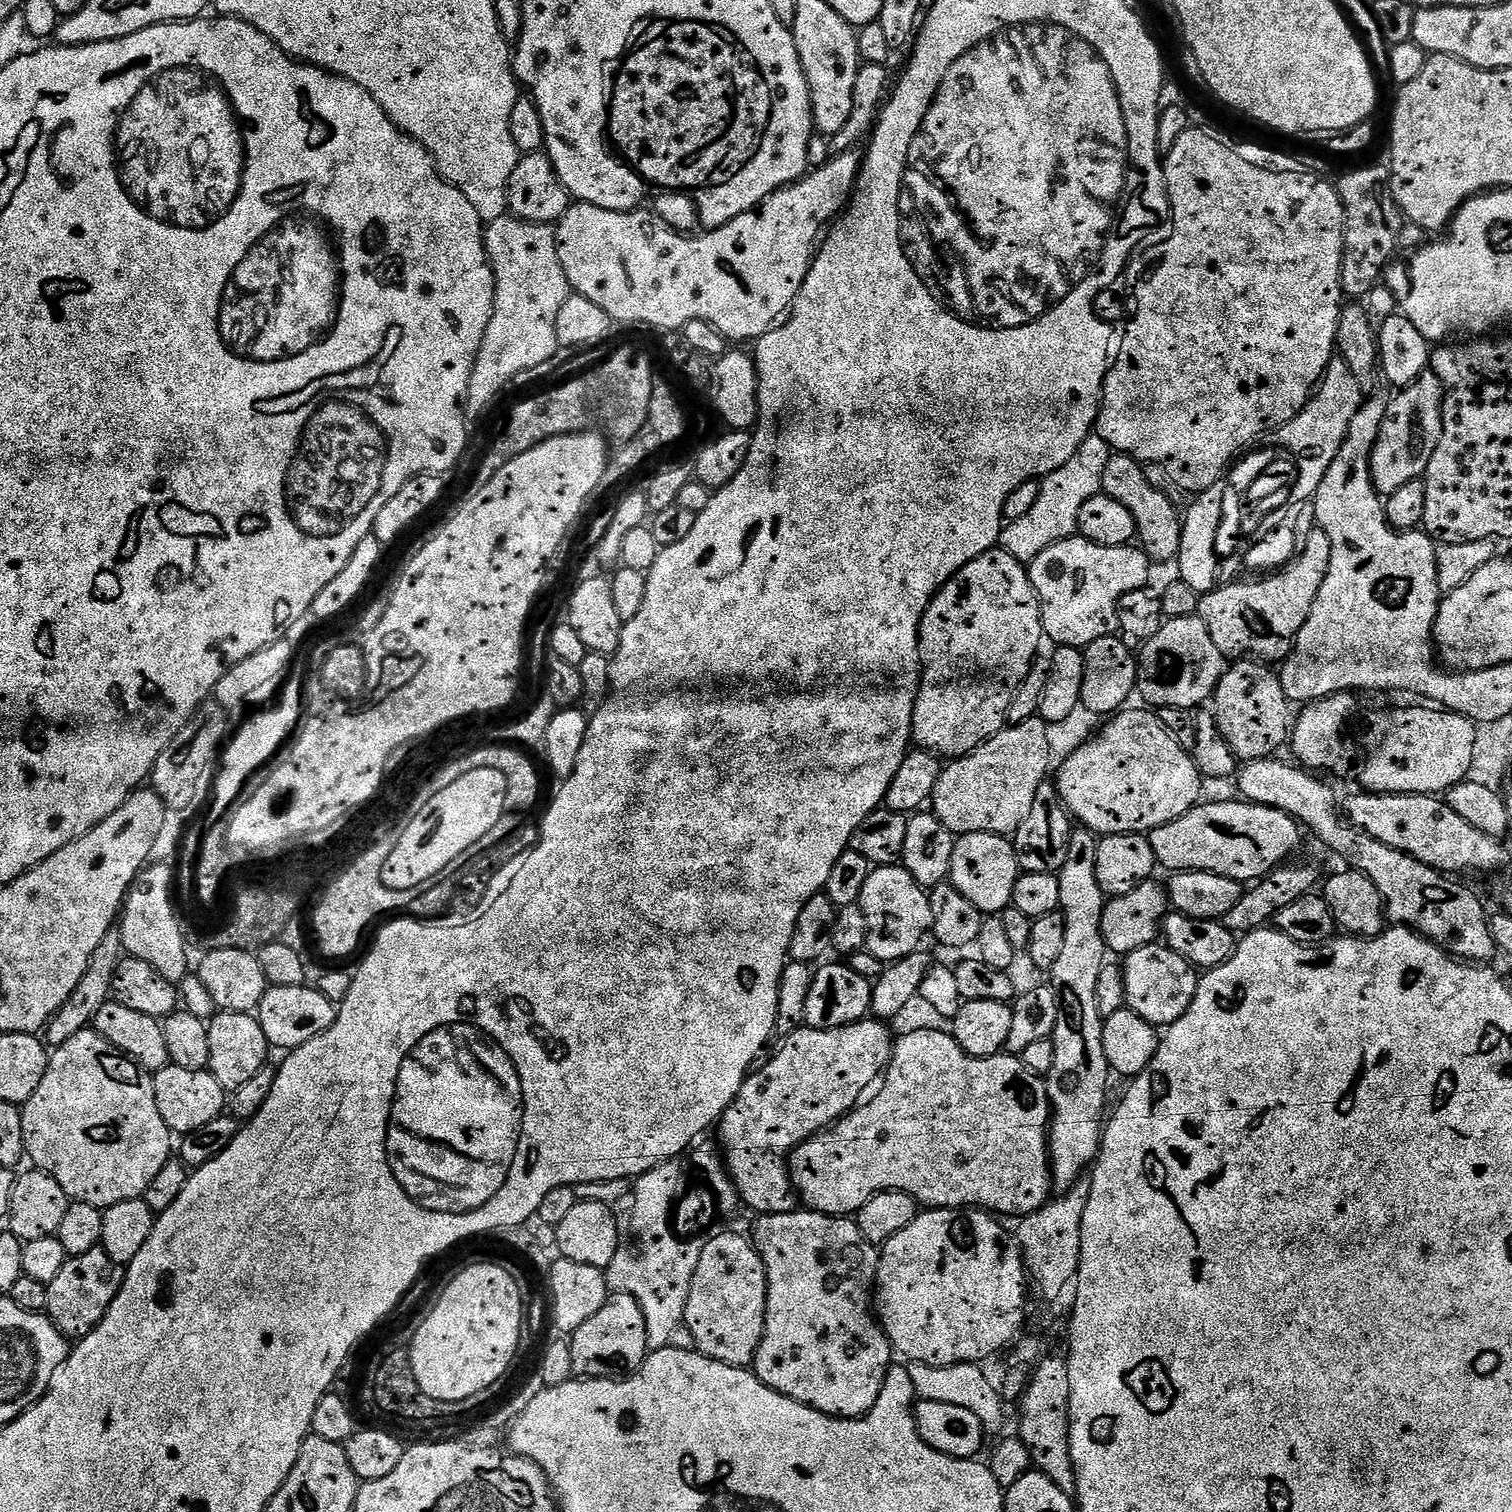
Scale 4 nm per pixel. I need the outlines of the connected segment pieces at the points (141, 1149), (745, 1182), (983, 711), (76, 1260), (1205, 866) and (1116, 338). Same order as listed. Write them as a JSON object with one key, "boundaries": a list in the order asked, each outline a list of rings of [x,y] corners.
{"boundaries":[[[[85,1030],[74,1034],[74,1038],[70,1038],[70,1042],[66,1042],[61,1048],[57,1048],[51,1053],[48,1069],[42,1078],[41,1084],[38,1085],[38,1090],[34,1090],[31,1098],[22,1105],[24,1151],[27,1159],[29,1161],[32,1159],[36,1163],[33,1165],[39,1171],[51,1174],[58,1182],[58,1186],[62,1186],[62,1190],[66,1190],[69,1201],[78,1204],[89,1204],[103,1210],[114,1206],[118,1202],[141,1199],[146,1186],[150,1186],[150,1182],[154,1182],[158,1170],[162,1170],[162,1166],[166,1166],[166,1162],[174,1152],[174,1140],[172,1144],[174,1133],[172,1129],[166,1126],[162,1114],[158,1114],[158,1102],[156,1101],[152,1082],[153,1077],[145,1069],[141,1068],[136,1061],[130,1060],[127,1056],[117,1052],[115,1046],[106,1038],[102,1038],[95,1030]]],[[[865,1018],[850,1026],[837,1028],[805,1026],[783,1037],[782,1043],[784,1045],[777,1050],[776,1057],[769,1064],[761,1063],[744,1081],[742,1090],[718,1121],[718,1146],[728,1166],[728,1175],[736,1183],[736,1192],[741,1201],[745,1205],[749,1204],[760,1216],[797,1211],[798,1197],[790,1175],[792,1151],[809,1136],[831,1128],[837,1120],[848,1115],[861,1103],[860,1095],[872,1083],[875,1085],[881,1079],[882,1073],[892,1061],[894,1033],[885,1021]]],[[[993,550],[970,561],[961,572],[956,573],[940,587],[940,591],[929,602],[920,623],[920,687],[916,690],[916,705],[912,715],[912,739],[915,747],[925,752],[933,752],[941,758],[959,758],[970,755],[975,748],[982,746],[994,734],[1001,732],[1008,724],[1012,696],[1037,659],[1036,651],[1040,648],[1040,640],[1044,639],[1044,627],[1040,621],[1040,599],[1030,582],[1027,567],[1018,558],[1003,550]]],[[[100,1246],[81,1256],[69,1258],[62,1266],[62,1271],[58,1273],[58,1278],[47,1284],[46,1315],[69,1338],[89,1336],[100,1325],[106,1310],[110,1310],[114,1298],[120,1293],[125,1271],[125,1265],[115,1264]]],[[[1243,799],[1220,800],[1217,804],[1197,803],[1182,818],[1169,824],[1158,826],[1147,833],[1150,846],[1156,855],[1157,865],[1161,869],[1169,868],[1169,873],[1206,871],[1241,882],[1255,882],[1265,879],[1285,863],[1284,860],[1300,844],[1301,825],[1293,816],[1287,816],[1282,810],[1250,804]]],[[[1164,174],[1160,179],[1160,184],[1164,184],[1164,208],[1168,212],[1152,212],[1152,224],[1148,224],[1148,232],[1132,244],[1132,249],[1128,248],[1128,256],[1124,256],[1124,264],[1120,267],[1120,272],[1092,296],[1092,320],[1108,332],[1108,344],[1106,346],[1106,370],[1100,372],[1100,379],[1106,381],[1108,375],[1116,372],[1116,364],[1120,364],[1120,352],[1124,352],[1124,340],[1128,340],[1128,328],[1136,324],[1136,312],[1140,312],[1140,288],[1156,276],[1159,268],[1164,268],[1164,255],[1168,252],[1168,244],[1172,244],[1176,236],[1176,204],[1172,204],[1172,180]]]]}

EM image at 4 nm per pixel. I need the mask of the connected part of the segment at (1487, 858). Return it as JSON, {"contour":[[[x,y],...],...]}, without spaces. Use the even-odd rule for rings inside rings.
{"contour":[[[1360,790],[1357,796],[1350,797],[1345,804],[1343,801],[1342,808],[1353,828],[1360,828],[1378,842],[1386,842],[1386,846],[1394,846],[1394,850],[1407,852],[1438,872],[1456,874],[1452,872],[1464,872],[1467,868],[1492,872],[1508,860],[1508,852],[1500,845],[1503,843],[1497,837],[1482,834],[1482,830],[1474,830],[1470,822],[1454,814],[1448,803],[1436,796],[1407,796],[1401,792],[1381,794]]]}

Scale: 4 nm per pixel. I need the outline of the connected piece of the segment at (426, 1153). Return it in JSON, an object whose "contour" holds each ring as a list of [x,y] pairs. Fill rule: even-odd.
{"contour":[[[395,1126],[389,1127],[386,1134],[386,1158],[398,1186],[406,1190],[414,1203],[431,1212],[466,1213],[478,1210],[502,1190],[508,1177],[505,1165],[470,1158],[458,1154],[445,1144],[415,1136]]]}

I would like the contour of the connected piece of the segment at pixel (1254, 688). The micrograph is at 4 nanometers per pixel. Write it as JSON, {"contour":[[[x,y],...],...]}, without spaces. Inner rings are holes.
{"contour":[[[1240,658],[1236,664],[1227,669],[1216,686],[1216,691],[1210,697],[1210,711],[1216,718],[1216,725],[1222,738],[1230,746],[1232,755],[1237,761],[1267,760],[1275,757],[1280,747],[1287,745],[1290,740],[1290,716],[1288,720],[1288,707],[1290,701],[1282,690],[1279,675],[1267,668],[1267,663],[1257,662],[1252,658]]]}

